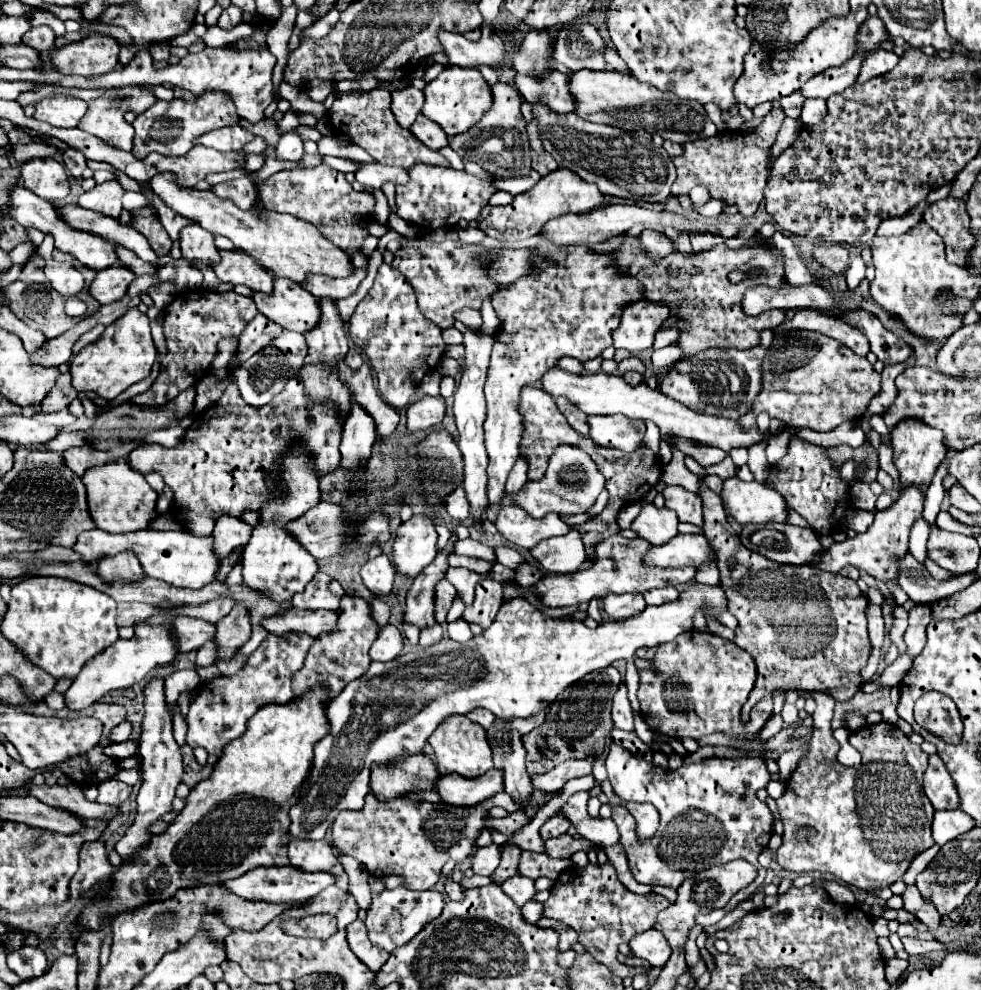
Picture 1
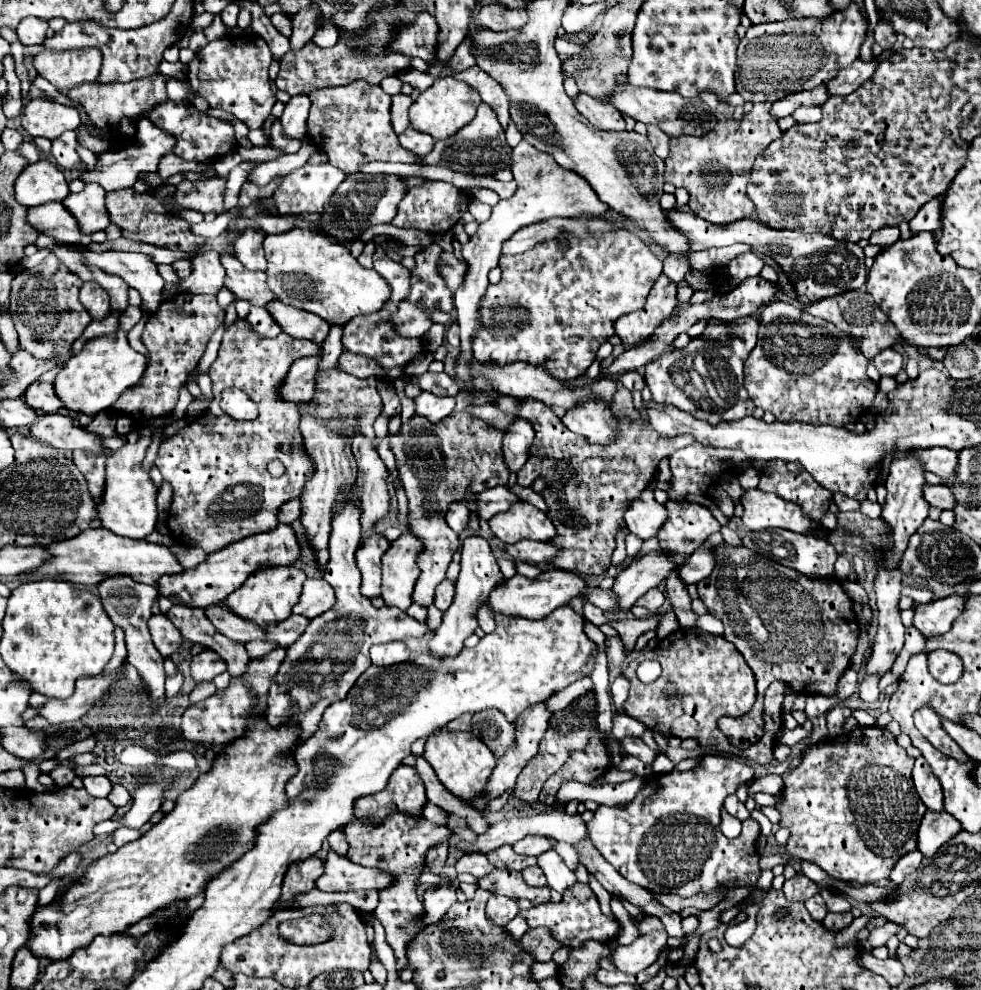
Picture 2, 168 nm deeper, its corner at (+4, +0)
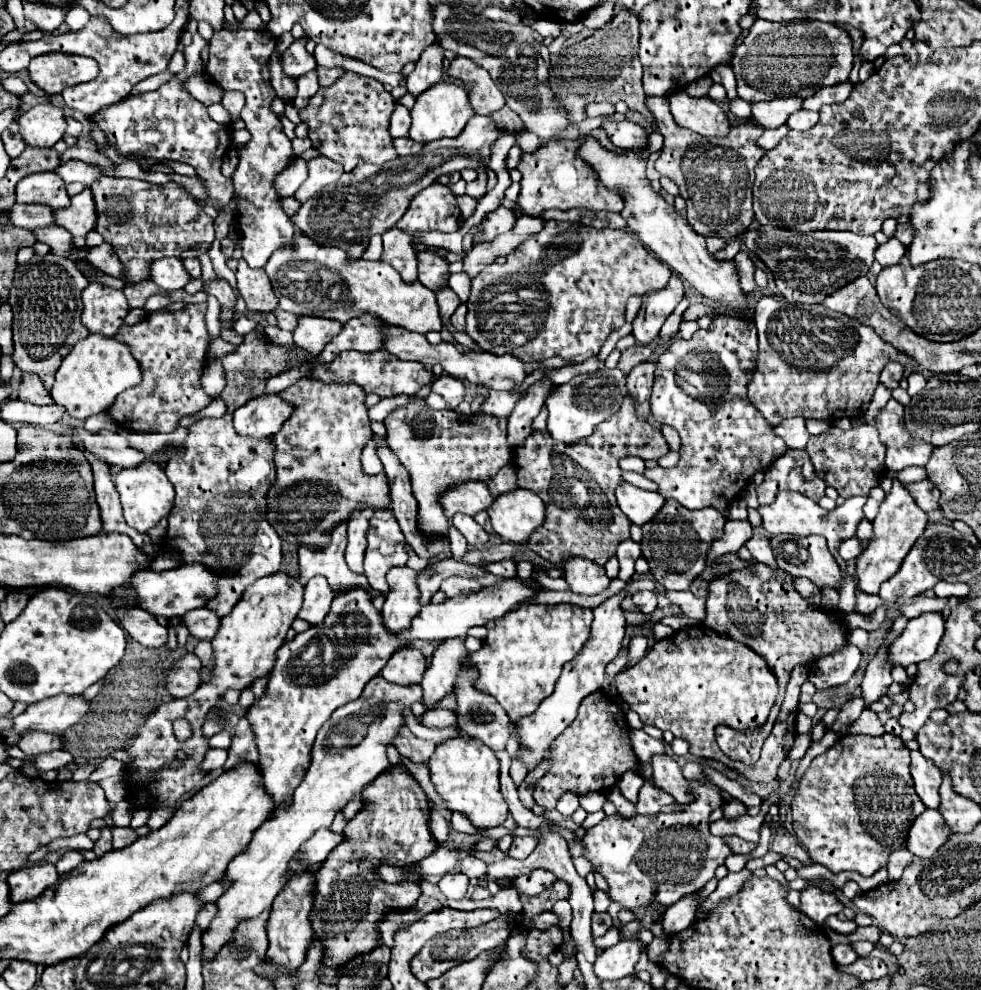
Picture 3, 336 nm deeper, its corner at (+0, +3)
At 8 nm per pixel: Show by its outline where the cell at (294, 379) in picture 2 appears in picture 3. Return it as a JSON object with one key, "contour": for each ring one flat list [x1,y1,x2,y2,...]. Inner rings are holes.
{"contour":[[279,394,253,398,233,412,237,432,253,438,267,438,281,430,281,424,291,416,293,404]]}

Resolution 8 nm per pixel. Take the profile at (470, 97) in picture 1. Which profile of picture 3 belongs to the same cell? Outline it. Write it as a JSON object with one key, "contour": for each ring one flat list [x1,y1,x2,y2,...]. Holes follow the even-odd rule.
{"contour":[[439,82,439,84,433,84,431,88,427,88,423,94,417,96,417,102,415,106,411,108,411,118,413,118,413,124,411,124,411,130,409,130,409,136,417,142,433,142,433,140,439,140,439,138,455,138,463,132,465,124,469,122,469,118,473,116,473,106,469,102,469,94,463,86,455,86,455,84,445,84,445,82]]}

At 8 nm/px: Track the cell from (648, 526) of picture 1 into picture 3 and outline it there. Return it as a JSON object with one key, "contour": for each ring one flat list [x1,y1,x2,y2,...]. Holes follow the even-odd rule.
{"contour":[[627,482,617,486,615,496,621,512,637,526,645,526,649,520,653,520,665,504,665,498,659,492,649,492]]}

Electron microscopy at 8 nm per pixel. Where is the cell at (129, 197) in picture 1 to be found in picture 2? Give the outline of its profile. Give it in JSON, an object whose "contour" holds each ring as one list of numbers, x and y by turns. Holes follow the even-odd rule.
{"contour":[[81,145,78,146,77,152,82,162,84,163,85,168,87,168,88,170,93,170,97,162,95,154]]}

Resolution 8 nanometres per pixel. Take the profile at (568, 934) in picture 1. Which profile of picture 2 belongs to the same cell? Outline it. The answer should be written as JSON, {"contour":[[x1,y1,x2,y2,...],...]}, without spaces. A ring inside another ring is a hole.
{"contour":[[535,929,535,961,549,961,559,947,561,943,557,943,557,939,553,939,547,929]]}

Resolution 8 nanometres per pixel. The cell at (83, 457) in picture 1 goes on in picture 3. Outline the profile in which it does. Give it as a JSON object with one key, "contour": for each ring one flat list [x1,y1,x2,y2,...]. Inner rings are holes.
{"contour":[[95,462,93,464,93,476,95,476,95,494,97,502,101,508,101,520,103,520,103,530,111,532,123,532,127,536,133,536,135,530,127,526,123,520,121,512,121,502,113,484,113,470,105,462]]}

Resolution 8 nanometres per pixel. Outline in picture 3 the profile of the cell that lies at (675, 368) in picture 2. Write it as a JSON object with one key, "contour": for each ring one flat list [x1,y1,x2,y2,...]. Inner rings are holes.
{"contour":[[717,316,707,330,697,330,697,336,689,340,689,352,685,340,673,340,671,348,659,356,651,414,657,422,681,430,679,464,675,468,653,468,653,472,651,468,645,470,645,476,657,482,663,498,673,498,691,510,713,506,727,516,729,502,741,494,753,472,769,468,787,450,763,414,749,404,747,372,731,372,731,368,753,370,755,360,757,328,753,320,743,316]]}

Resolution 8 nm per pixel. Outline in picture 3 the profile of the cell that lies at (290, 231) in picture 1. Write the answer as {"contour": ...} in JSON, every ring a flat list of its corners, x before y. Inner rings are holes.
{"contour":[[299,230,295,232,291,246,283,246,271,255,267,266,265,266,265,272,271,278,273,292,279,300,279,308,287,310,295,316,321,316,321,318,333,318,333,320,345,324,353,316,371,312,371,314,381,316,389,324,401,326,409,332,427,334,429,330,441,330,441,316,439,316,435,292,429,290,427,286,423,286,419,280,415,280,411,284,403,282,399,272,381,260,377,260,377,262,363,260,363,258,349,260,349,254,343,248,321,246]]}

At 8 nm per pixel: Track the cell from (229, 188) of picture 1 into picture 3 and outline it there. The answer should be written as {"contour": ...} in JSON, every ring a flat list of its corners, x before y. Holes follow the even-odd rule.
{"contour":[[101,176,91,184,95,206,97,206,97,226,95,230,109,242,125,266,125,276,129,284,143,282,149,278,149,260,163,256,181,256,181,252,193,248,195,244,211,244,216,236,214,220,205,214,197,200,177,182,167,182,155,186,143,180,131,178,111,178]]}

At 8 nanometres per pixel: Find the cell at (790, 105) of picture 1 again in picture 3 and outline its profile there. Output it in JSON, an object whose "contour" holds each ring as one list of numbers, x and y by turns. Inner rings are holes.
{"contour":[[783,124,783,126,775,128,775,130,765,130,765,132,763,132,763,136,757,140,757,146,761,146,763,150,773,148,773,146,775,146,775,142,779,142,787,132,789,132,787,124]]}

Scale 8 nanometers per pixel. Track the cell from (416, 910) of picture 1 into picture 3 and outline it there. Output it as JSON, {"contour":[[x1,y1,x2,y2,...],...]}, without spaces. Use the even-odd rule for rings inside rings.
{"contour":[[449,872,439,880,439,888,443,896,453,900,459,900,467,894,467,884,469,884,469,878,463,872]]}

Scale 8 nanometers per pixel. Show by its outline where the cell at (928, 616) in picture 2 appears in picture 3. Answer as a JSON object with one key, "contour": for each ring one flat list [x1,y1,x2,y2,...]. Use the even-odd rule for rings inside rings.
{"contour":[[927,612,909,620,903,634,891,644,889,656,893,666,907,668,921,660,929,660,945,632,945,618,941,612]]}

